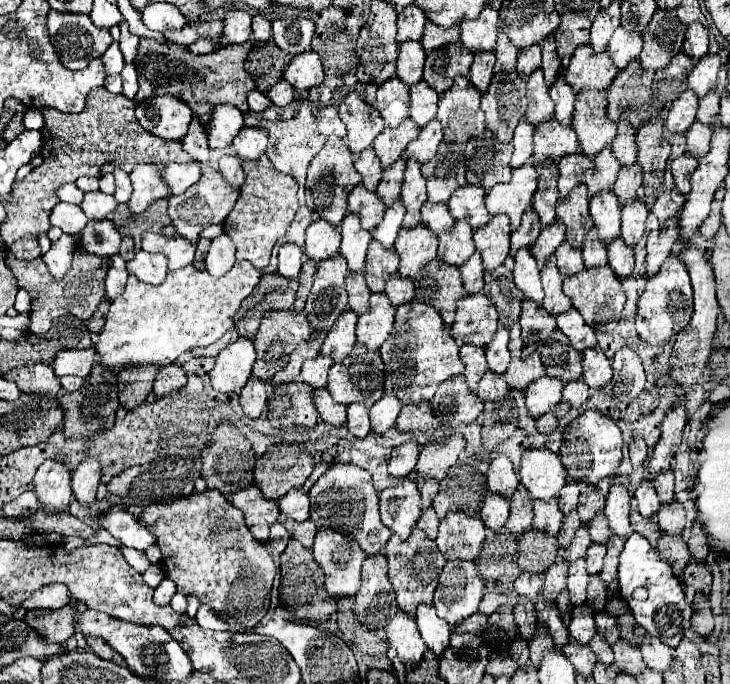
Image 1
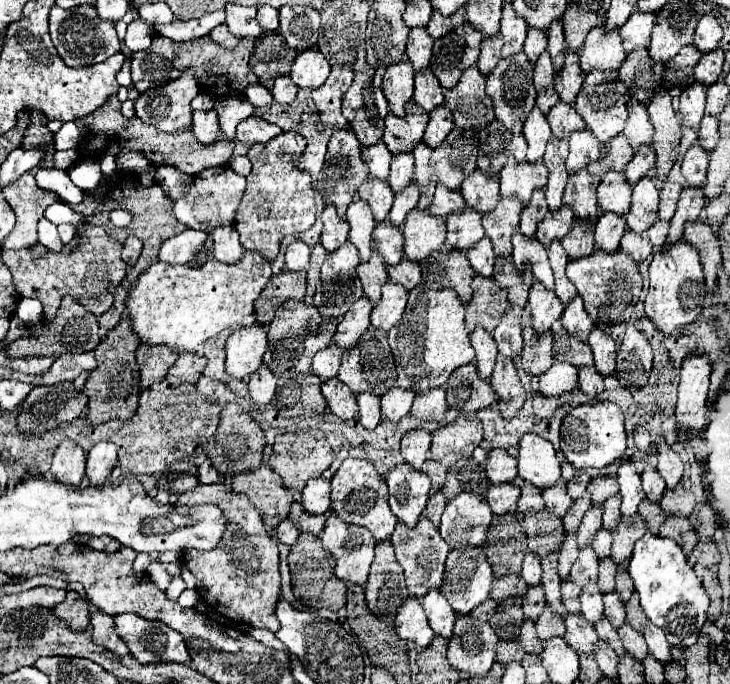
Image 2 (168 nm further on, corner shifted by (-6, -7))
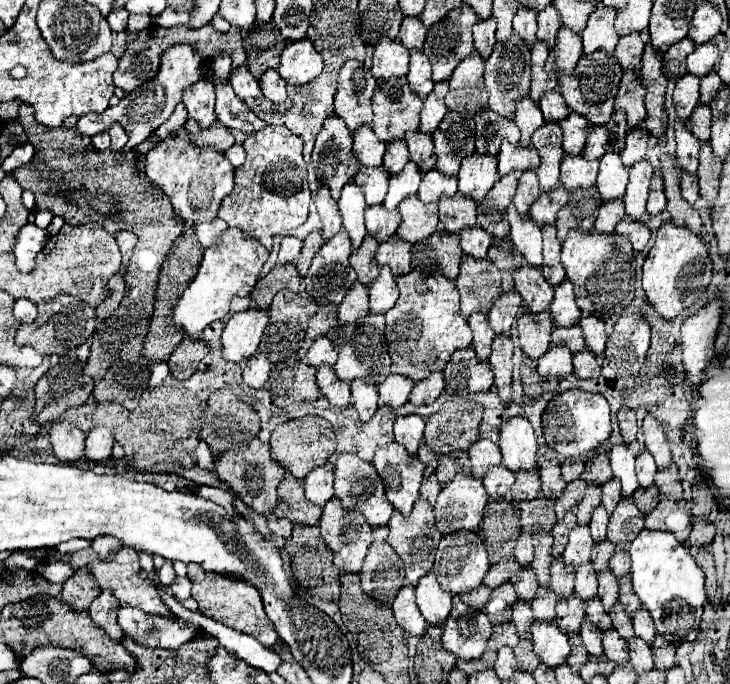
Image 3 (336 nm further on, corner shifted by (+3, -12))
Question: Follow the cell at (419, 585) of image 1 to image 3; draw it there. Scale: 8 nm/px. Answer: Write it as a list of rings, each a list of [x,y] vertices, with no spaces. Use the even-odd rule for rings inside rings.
[[[419,498],[409,516],[401,516],[399,512],[393,512],[387,528],[389,528],[387,542],[393,546],[393,550],[399,554],[399,558],[405,564],[407,582],[415,586],[421,580],[421,576],[425,576],[433,568],[433,558],[435,558],[435,552],[437,552],[437,544],[441,540],[441,534],[435,528],[433,508],[427,504],[425,498]]]

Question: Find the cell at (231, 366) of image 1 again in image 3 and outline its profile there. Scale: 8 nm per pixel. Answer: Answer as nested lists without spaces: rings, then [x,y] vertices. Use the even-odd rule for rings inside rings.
[[[257,308],[233,314],[221,336],[223,358],[233,364],[245,364],[257,352],[267,322],[267,312]]]

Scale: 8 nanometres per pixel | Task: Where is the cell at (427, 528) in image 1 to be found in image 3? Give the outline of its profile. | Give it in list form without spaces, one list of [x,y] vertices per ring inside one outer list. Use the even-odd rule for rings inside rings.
[[[429,476],[429,478],[423,480],[423,484],[421,484],[421,496],[423,496],[431,506],[435,506],[435,500],[437,500],[439,492],[441,492],[441,486],[439,486],[439,482],[437,482],[435,476]]]

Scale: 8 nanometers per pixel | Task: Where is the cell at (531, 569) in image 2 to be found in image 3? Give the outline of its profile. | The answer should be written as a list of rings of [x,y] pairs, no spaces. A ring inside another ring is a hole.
[[[521,534],[519,536],[517,548],[515,548],[515,560],[519,562],[521,568],[531,564],[531,560],[533,560],[533,540],[531,540],[531,534]]]

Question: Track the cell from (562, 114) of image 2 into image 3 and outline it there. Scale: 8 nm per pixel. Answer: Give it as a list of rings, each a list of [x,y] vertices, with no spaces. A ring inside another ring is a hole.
[[[559,92],[545,94],[539,100],[539,106],[541,106],[541,112],[545,116],[545,122],[559,122],[559,120],[565,120],[565,116],[569,116],[569,108]]]

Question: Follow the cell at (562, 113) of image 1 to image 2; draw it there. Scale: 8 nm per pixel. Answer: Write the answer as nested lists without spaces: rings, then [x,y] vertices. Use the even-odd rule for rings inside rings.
[[[568,49],[562,71],[554,73],[554,85],[556,85],[556,91],[558,91],[560,99],[564,103],[572,105],[578,91],[580,91],[580,87],[582,87],[582,81],[584,81],[584,75],[582,75],[582,69],[580,69],[578,53]]]

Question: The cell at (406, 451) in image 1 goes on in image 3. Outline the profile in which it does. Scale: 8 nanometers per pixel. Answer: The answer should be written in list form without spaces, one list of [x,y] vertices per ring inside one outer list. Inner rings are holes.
[[[417,414],[411,416],[399,416],[395,420],[395,442],[405,446],[407,452],[411,456],[417,454],[421,442],[423,442],[423,428],[425,428],[425,420]]]

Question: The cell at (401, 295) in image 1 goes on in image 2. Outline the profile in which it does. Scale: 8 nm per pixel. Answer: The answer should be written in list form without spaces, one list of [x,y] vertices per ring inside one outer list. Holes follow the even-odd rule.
[[[400,259],[400,263],[396,267],[388,267],[386,265],[386,273],[388,279],[394,283],[402,283],[408,291],[418,287],[422,283],[422,275],[420,275],[420,265],[418,263],[410,263],[410,259]]]

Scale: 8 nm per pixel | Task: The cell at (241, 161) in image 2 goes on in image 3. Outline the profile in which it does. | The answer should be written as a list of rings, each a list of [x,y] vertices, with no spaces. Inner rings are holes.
[[[239,144],[231,146],[231,148],[225,152],[225,156],[227,156],[227,160],[231,162],[233,168],[241,168],[243,162],[245,162],[245,150],[243,150],[243,146],[239,146]]]

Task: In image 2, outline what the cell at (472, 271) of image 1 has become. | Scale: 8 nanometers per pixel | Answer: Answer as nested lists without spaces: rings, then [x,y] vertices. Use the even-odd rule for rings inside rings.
[[[482,237],[480,243],[476,243],[474,247],[470,247],[468,253],[468,259],[470,259],[470,265],[474,271],[478,271],[480,275],[492,275],[492,267],[494,267],[494,249],[492,249],[492,243],[490,239]]]

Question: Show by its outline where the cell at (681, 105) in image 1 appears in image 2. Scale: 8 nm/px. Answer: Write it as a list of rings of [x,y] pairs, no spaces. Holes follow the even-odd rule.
[[[692,83],[686,87],[680,95],[680,113],[686,127],[698,129],[702,117],[704,117],[704,103],[706,103],[706,85]]]

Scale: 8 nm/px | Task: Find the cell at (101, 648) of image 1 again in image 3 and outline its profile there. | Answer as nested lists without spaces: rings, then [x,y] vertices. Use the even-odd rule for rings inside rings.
[[[101,592],[89,608],[89,616],[93,624],[99,626],[111,640],[121,640],[123,636],[123,630],[117,624],[117,610],[119,604],[117,600],[113,600],[113,596],[109,596],[109,592]]]

